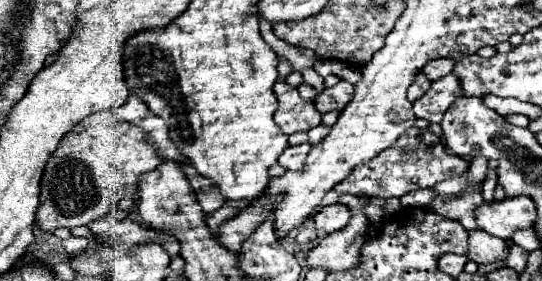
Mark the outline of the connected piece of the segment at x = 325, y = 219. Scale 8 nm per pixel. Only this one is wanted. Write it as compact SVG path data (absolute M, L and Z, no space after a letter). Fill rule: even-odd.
M334 204L334 206L324 206L318 208L318 214L314 216L314 226L324 232L336 232L346 226L350 220L350 210L344 204Z

